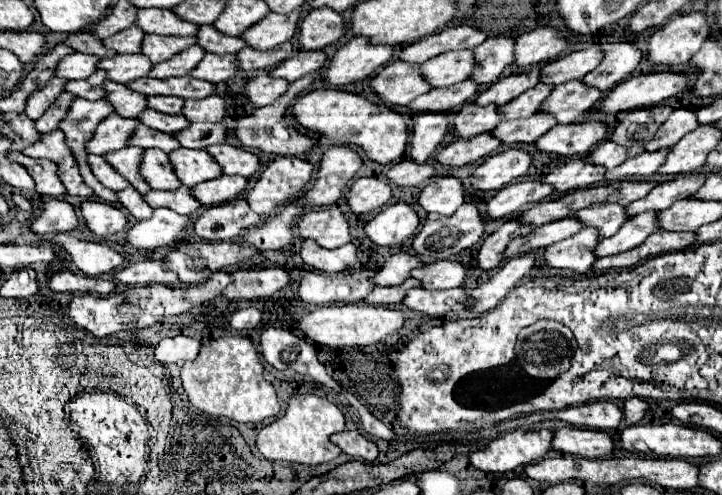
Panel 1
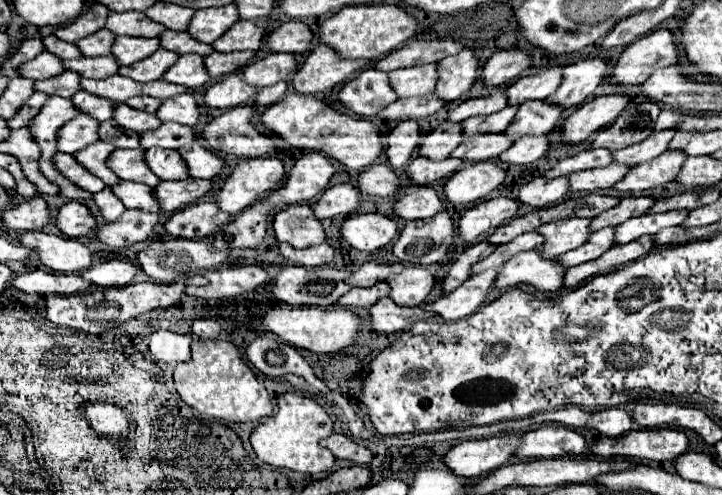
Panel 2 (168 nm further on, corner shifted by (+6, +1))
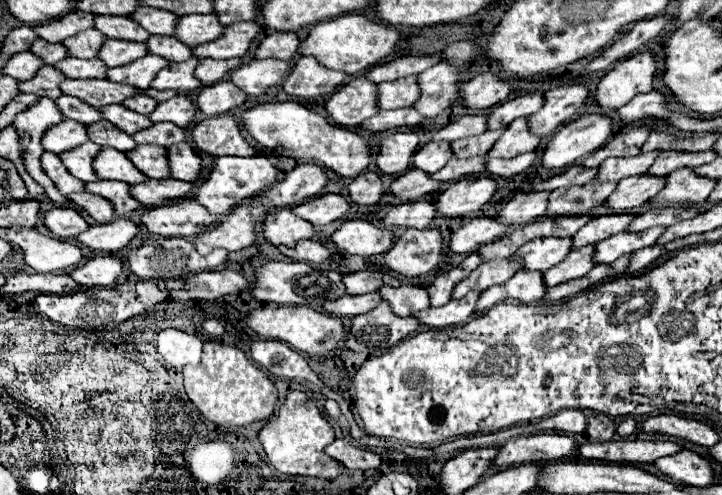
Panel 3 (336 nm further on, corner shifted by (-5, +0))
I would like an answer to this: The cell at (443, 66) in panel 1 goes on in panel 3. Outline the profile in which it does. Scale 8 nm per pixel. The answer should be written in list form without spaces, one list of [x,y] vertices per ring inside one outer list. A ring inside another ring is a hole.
[[[408,76],[408,78],[402,78],[402,80],[394,80],[394,82],[384,82],[384,84],[378,86],[378,106],[380,106],[380,110],[394,110],[394,108],[412,106],[418,98],[420,98],[420,86],[416,84],[416,76]]]

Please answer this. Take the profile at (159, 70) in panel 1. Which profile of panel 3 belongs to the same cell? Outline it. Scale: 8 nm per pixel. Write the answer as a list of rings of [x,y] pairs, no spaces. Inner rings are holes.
[[[150,54],[144,56],[140,60],[134,60],[126,66],[118,66],[118,68],[110,68],[108,70],[108,80],[112,82],[122,82],[122,84],[130,84],[136,88],[148,88],[150,82],[156,78],[156,72],[160,72],[160,68],[168,68],[168,60],[164,60],[162,56]]]

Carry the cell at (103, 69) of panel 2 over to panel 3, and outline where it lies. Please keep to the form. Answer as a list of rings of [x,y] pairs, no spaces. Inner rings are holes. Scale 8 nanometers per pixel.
[[[64,58],[54,64],[58,70],[62,70],[68,78],[106,78],[108,66],[102,64],[98,58],[80,60],[80,58]]]

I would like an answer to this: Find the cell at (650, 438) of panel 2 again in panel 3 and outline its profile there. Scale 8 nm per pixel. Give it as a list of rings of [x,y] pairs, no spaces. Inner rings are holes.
[[[608,440],[608,442],[584,442],[580,456],[588,460],[622,462],[622,464],[650,464],[662,456],[680,452],[682,446],[670,440]]]

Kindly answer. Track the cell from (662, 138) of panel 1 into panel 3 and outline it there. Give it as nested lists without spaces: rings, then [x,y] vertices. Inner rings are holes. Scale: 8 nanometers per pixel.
[[[646,152],[646,154],[632,156],[632,158],[608,158],[600,164],[600,172],[598,172],[596,180],[598,182],[608,182],[608,180],[620,182],[622,178],[642,174],[654,164],[658,154],[660,152]]]

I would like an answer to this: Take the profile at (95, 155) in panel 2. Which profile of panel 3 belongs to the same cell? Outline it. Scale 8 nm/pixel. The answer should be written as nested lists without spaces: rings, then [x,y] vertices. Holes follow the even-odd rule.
[[[88,142],[88,144],[82,144],[78,148],[72,148],[68,152],[62,152],[60,158],[64,162],[64,166],[80,180],[88,182],[88,180],[98,180],[96,172],[92,172],[92,156],[96,156],[96,152],[100,150],[98,144],[94,142]]]

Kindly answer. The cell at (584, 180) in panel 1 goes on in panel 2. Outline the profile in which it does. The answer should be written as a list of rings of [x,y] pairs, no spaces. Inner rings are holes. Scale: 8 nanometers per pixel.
[[[537,177],[531,183],[523,185],[517,199],[533,209],[543,209],[543,207],[551,207],[555,203],[561,201],[561,197],[565,197],[565,179],[545,179],[545,177]]]

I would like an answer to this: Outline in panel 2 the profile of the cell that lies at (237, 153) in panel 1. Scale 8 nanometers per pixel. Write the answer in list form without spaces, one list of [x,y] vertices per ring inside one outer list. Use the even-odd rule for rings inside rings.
[[[187,145],[179,147],[177,151],[185,161],[191,179],[215,179],[223,171],[223,159],[219,159],[209,149],[203,149],[199,145]]]

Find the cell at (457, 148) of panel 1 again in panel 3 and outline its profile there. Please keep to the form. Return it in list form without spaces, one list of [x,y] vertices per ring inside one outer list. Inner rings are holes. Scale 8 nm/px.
[[[412,168],[394,180],[390,190],[394,196],[400,198],[400,202],[408,202],[408,200],[420,200],[420,198],[424,198],[424,194],[444,190],[446,186],[448,186],[446,182],[432,180],[430,174],[420,172],[418,168]]]

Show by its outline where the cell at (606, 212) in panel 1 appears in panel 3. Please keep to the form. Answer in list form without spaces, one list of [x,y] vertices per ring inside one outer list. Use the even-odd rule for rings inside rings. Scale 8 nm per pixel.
[[[540,238],[540,240],[530,240],[528,244],[524,244],[516,254],[524,258],[524,268],[526,270],[548,270],[554,264],[558,264],[560,260],[564,260],[564,256],[568,256],[568,252],[572,252],[572,238]]]

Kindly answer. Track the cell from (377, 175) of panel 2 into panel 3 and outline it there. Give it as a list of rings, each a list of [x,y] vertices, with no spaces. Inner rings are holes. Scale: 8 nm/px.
[[[368,170],[348,184],[346,194],[356,204],[376,204],[386,194],[386,186],[378,172]]]

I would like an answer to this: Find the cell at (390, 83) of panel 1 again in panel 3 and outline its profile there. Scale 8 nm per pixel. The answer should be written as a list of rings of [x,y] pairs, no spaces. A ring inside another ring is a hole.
[[[356,76],[350,82],[344,82],[340,90],[332,94],[332,98],[326,100],[326,110],[334,118],[336,124],[342,126],[358,126],[366,118],[378,114],[376,104],[376,86],[364,76]]]

